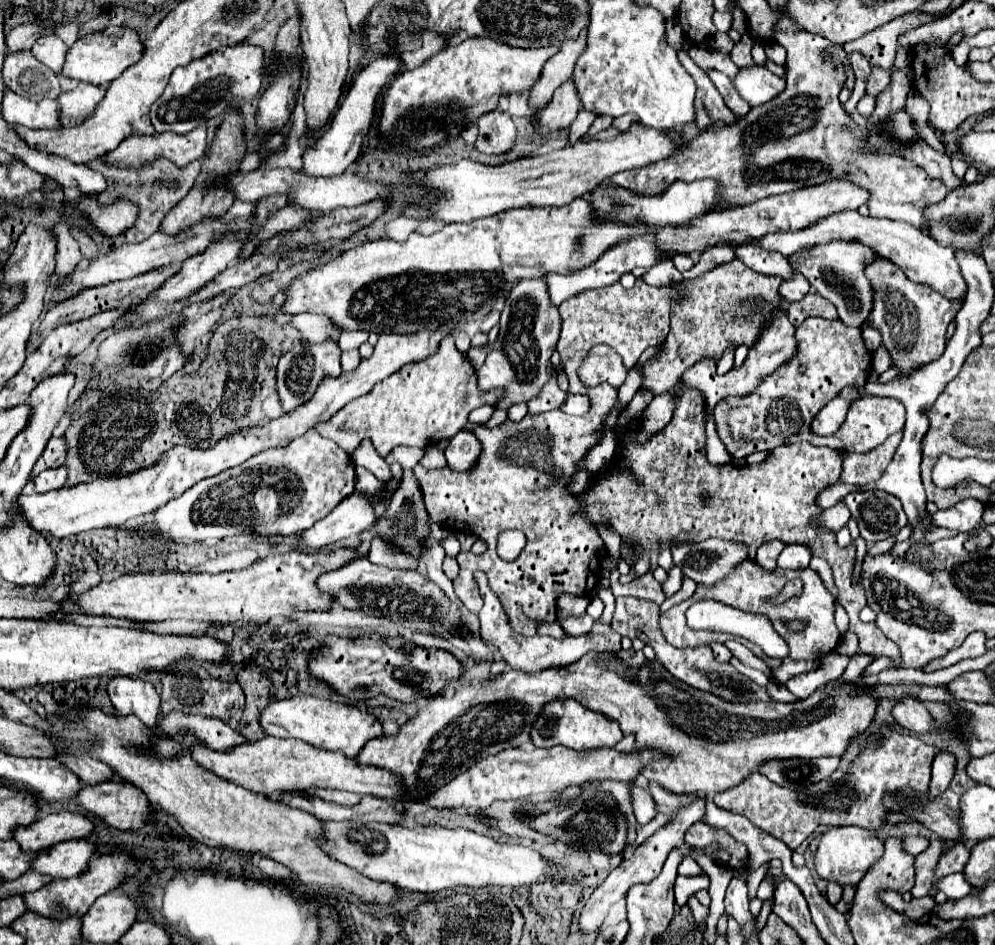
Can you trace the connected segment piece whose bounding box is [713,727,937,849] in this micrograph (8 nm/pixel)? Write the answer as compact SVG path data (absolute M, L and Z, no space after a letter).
M883 727L877 735L869 737L867 747L863 749L859 761L851 765L849 773L839 783L833 783L827 791L811 791L811 787L797 791L783 789L765 775L753 773L741 781L741 785L717 793L713 799L717 807L747 817L763 833L783 841L789 849L797 849L819 825L859 825L877 831L889 813L883 807L885 793L895 793L901 789L915 789L921 793L929 791L931 763L935 753L935 747L923 743L921 739L899 735Z

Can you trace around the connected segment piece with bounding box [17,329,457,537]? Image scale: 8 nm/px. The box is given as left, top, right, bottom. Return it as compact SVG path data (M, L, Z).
M427 329L421 333L405 333L405 335L381 335L373 355L369 359L363 359L361 365L345 375L339 377L327 377L321 381L317 393L291 413L273 419L261 427L251 427L245 431L231 433L229 437L223 437L215 447L201 451L201 449L189 449L189 447L173 447L169 449L157 465L149 469L141 469L133 475L127 477L111 477L111 479L95 479L91 483L81 483L75 487L61 487L57 491L49 493L35 493L35 491L25 491L17 499L19 515L31 525L31 529L39 533L49 533L53 537L67 537L99 527L113 527L113 525L123 525L125 519L135 519L147 513L157 511L161 505L171 501L173 497L179 497L185 489L195 485L197 481L205 477L213 477L225 469L237 467L245 463L249 457L271 449L271 447L285 447L289 441L305 435L311 427L315 427L321 421L327 421L331 415L335 415L341 407L345 407L349 401L369 393L375 383L383 381L397 369L409 363L425 361L431 357L441 339L447 335L453 335L457 329L437 329L429 333Z

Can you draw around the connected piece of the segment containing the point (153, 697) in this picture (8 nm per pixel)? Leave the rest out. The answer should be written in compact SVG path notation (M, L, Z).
M113 677L107 683L107 693L119 715L135 715L147 727L157 725L159 693L157 689L137 677Z

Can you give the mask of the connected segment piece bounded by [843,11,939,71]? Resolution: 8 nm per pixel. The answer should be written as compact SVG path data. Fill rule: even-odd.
M911 11L909 15L901 15L897 19L893 19L891 23L867 33L865 37L845 43L843 49L845 53L853 53L853 51L861 51L873 65L883 67L885 71L891 69L893 65L893 43L897 39L897 35L905 33L907 29L915 29L919 25L937 21L939 17L935 17L935 13L923 13L923 11Z

